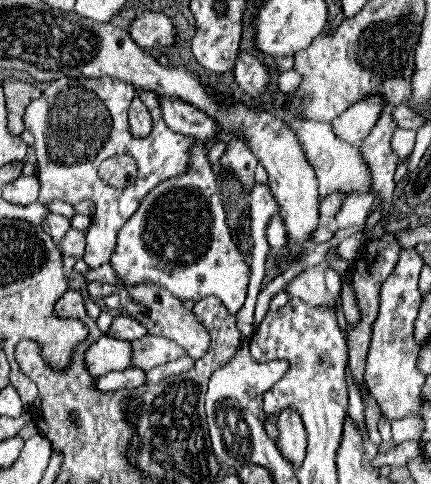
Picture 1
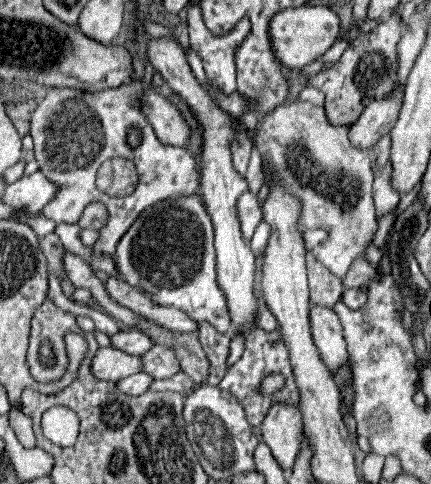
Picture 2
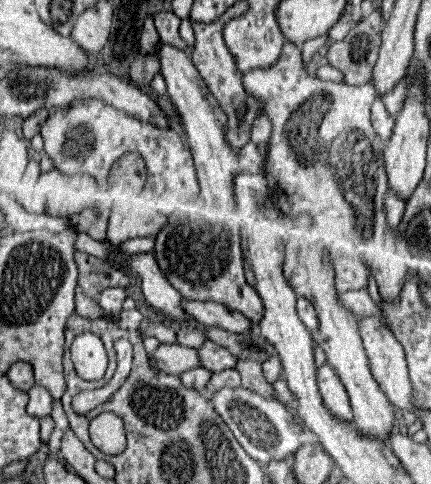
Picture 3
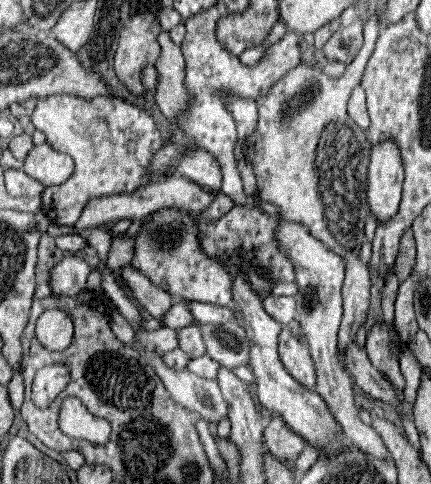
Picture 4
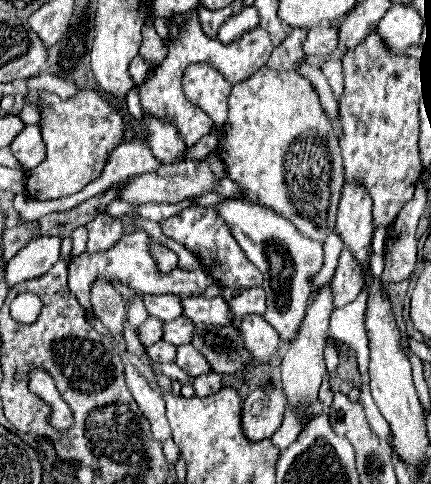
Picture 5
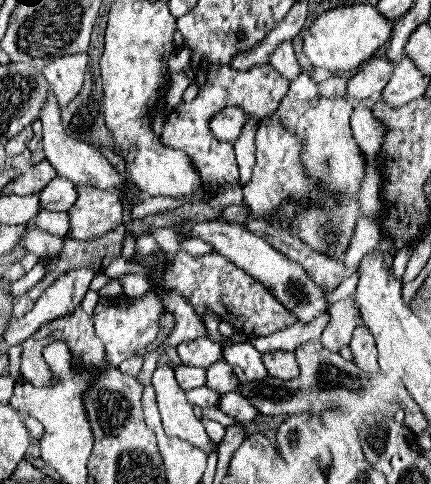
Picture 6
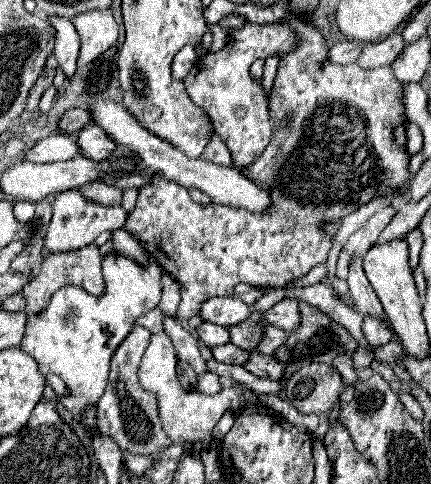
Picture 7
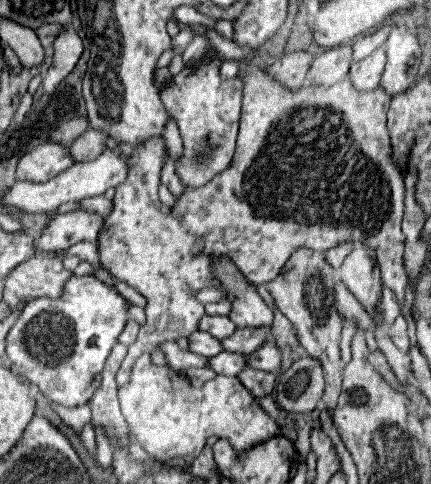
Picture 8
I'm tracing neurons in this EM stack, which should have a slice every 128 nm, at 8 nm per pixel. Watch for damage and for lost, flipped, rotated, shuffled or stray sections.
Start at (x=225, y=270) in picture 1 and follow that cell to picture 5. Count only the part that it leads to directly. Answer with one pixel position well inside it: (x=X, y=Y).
(x=129, y=261)

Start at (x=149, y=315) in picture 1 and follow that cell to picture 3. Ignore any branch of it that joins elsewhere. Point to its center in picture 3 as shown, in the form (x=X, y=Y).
(x=253, y=379)

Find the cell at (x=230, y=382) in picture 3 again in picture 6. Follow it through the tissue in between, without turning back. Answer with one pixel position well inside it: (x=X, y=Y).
(x=234, y=404)

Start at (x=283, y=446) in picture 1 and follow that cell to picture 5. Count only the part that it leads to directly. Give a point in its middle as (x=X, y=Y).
(x=265, y=344)

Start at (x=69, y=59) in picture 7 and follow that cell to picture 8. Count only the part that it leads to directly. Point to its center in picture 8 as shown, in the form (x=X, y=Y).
(x=23, y=40)

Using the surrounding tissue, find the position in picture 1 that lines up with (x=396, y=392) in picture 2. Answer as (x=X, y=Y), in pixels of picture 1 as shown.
(x=409, y=369)

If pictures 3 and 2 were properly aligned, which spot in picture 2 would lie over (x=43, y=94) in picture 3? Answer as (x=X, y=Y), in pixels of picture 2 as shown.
(x=39, y=91)

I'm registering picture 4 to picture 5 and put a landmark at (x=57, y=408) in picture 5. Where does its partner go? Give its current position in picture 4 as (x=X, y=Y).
(x=86, y=421)

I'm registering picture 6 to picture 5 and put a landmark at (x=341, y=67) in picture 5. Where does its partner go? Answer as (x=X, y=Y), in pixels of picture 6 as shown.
(x=364, y=107)

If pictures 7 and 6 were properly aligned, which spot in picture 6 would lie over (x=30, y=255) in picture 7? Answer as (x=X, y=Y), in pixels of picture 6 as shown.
(x=14, y=308)

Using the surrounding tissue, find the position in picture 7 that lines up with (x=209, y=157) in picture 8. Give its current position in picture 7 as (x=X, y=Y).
(x=234, y=147)

